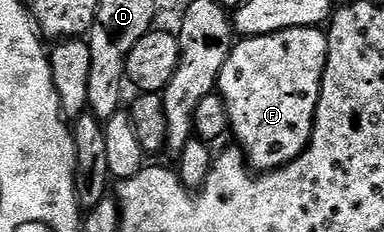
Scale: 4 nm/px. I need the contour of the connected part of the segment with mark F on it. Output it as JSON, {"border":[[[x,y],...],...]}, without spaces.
{"border":[[[315,26],[287,28],[267,36],[242,37],[227,56],[217,80],[216,93],[225,102],[229,117],[229,130],[234,134],[236,145],[245,154],[245,161],[254,171],[268,172],[294,162],[313,135],[313,121],[317,101],[321,98],[321,77],[325,71],[329,39],[324,29]]]}

